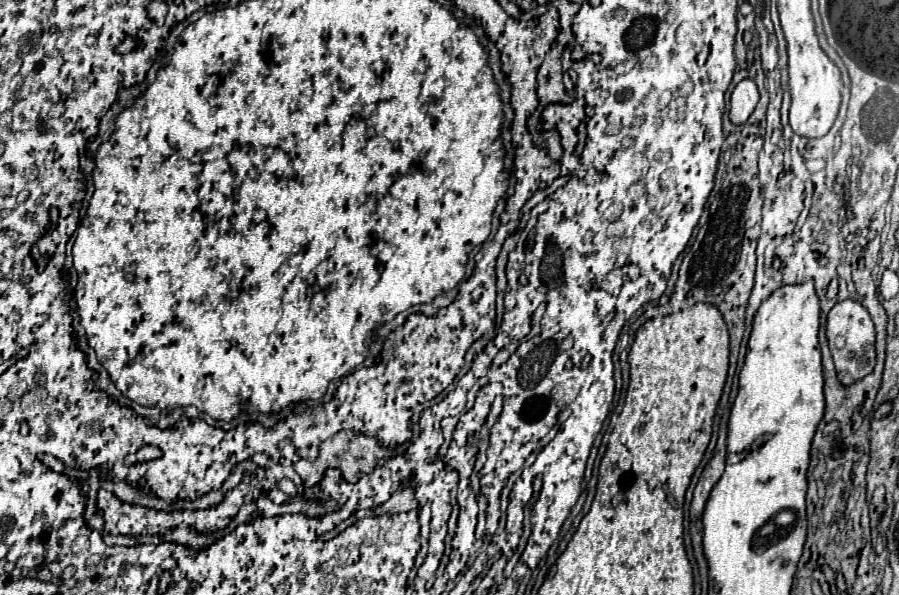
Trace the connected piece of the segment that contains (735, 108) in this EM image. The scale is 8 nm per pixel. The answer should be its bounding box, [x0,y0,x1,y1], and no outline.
[730,80,758,124]

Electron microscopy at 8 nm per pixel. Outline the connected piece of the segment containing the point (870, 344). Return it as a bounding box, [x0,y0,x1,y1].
[826,300,876,388]

